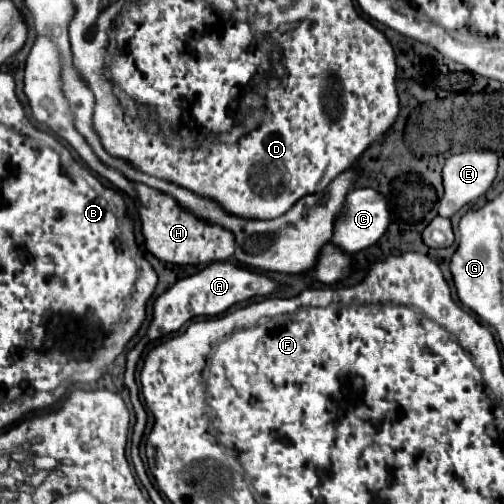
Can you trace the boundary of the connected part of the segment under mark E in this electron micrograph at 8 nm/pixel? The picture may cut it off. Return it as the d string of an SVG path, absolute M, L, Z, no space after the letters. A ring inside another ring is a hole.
M465 150L461 154L449 156L449 160L443 166L443 198L439 200L439 214L445 218L451 218L461 206L469 204L471 200L477 200L481 194L485 194L497 174L497 154L491 150Z

